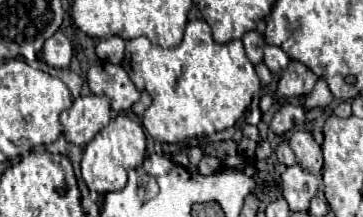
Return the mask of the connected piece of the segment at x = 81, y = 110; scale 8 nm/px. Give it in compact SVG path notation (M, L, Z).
M83 96L61 116L63 136L67 142L85 146L111 120L111 104L107 96Z

